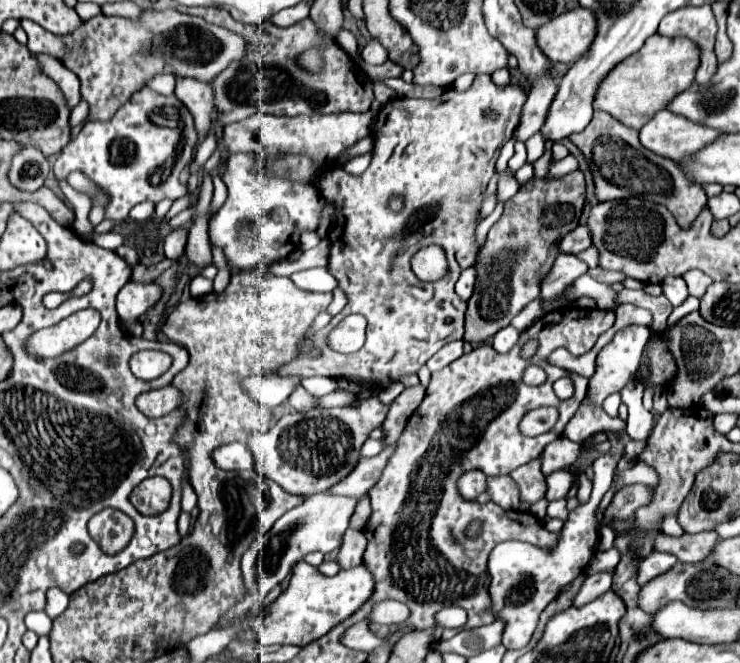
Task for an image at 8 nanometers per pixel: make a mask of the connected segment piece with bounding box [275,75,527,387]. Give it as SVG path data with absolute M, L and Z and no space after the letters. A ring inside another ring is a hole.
M477 75L473 85L463 93L455 89L447 89L437 99L397 97L379 109L379 115L373 127L373 141L375 141L373 159L367 171L359 177L353 177L345 173L341 167L335 167L319 179L321 195L335 203L335 215L337 215L335 227L329 233L329 241L331 241L329 271L335 275L335 279L339 281L339 287L347 293L347 299L349 299L345 309L333 317L333 327L349 313L361 311L361 315L367 319L367 341L359 353L345 357L331 351L325 345L325 337L331 329L321 329L311 337L313 347L299 347L301 355L285 363L281 369L277 369L275 371L277 375L287 375L287 377L357 375L385 387L393 381L399 381L405 373L417 373L419 367L427 359L431 359L445 343L463 339L465 301L457 297L457 293L453 291L453 285L459 273L471 267L473 257L477 257L479 247L475 247L475 239L473 239L473 231L477 227L475 217L469 217L469 225L465 225L465 221L453 221L453 217L445 221L445 229L441 229L441 233L445 233L445 241L449 241L449 245L445 245L445 249L449 249L449 253L445 253L449 267L445 277L437 281L419 280L411 269L411 259L419 247L431 245L429 237L437 233L437 225L433 223L439 219L443 205L477 203L473 211L473 215L477 215L487 183L495 173L495 159L499 157L499 149L517 127L517 121L521 117L519 113L525 99L527 99L525 87L513 85L513 83L505 87L497 87L489 75ZM487 113L495 113L497 117L491 119L487 117ZM393 195L405 197L405 209L399 213L393 213L387 209L387 201ZM447 317L451 317L453 321L447 323L445 321Z

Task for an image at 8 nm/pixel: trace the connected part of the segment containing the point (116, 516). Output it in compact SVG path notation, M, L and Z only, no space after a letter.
M103 509L89 521L89 533L103 553L115 555L131 541L135 525L123 511Z

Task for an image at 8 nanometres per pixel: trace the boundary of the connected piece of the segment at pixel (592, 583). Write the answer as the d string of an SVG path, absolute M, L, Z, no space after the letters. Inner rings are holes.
M613 571L587 575L585 583L581 585L581 591L573 599L573 605L583 605L591 599L597 599L597 595L601 595L601 593L607 593L611 589L611 579L613 579Z

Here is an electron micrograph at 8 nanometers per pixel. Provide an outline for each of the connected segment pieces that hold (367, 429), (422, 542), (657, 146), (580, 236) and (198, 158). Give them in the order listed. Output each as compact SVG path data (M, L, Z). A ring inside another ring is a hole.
M371 397L361 401L359 407L289 413L275 421L267 433L251 435L247 447L253 453L255 469L263 477L279 483L289 493L307 497L327 491L355 467L361 445L369 433L385 421L387 411L389 405L383 405L377 397Z
M561 307L561 309L555 309L555 311L547 313L545 317L541 317L541 321L535 321L529 329L523 331L523 335L521 335L523 339L537 339L539 341L539 349L529 361L519 357L519 345L515 345L507 353L497 353L489 343L481 343L471 353L461 355L451 365L447 365L445 369L431 375L431 381L427 385L423 403L409 417L403 433L401 433L401 437L397 441L397 449L389 457L387 467L383 469L383 475L373 485L373 489L369 489L373 513L371 513L371 519L367 521L367 527L363 531L365 537L367 537L367 549L363 553L363 565L369 569L369 573L375 579L375 589L373 589L371 601L367 605L361 605L349 619L345 619L337 627L333 627L333 631L329 635L325 635L327 641L337 643L335 639L347 627L351 627L353 623L363 621L365 615L369 615L373 601L383 601L383 599L395 599L395 601L407 603L407 607L411 609L411 615L409 615L407 623L417 627L417 629L435 627L435 639L437 641L451 639L457 633L457 629L437 627L435 613L441 611L443 607L457 605L457 607L463 607L467 611L467 623L463 625L463 629L473 629L473 627L489 625L489 623L495 621L495 617L493 617L493 613L489 609L489 593L487 593L489 577L479 577L479 575L483 575L487 571L487 557L489 557L491 549L497 543L509 541L509 539L527 541L527 543L541 545L541 547L553 547L557 543L559 533L549 533L541 525L541 521L531 513L505 511L492 501L479 503L475 500L463 499L459 495L455 483L463 473L467 473L471 469L479 469L479 471L489 473L489 475L509 475L513 469L529 463L531 459L537 459L545 445L549 445L551 441L561 437L565 425L575 415L579 403L585 399L589 381L585 377L577 375L577 373L569 373L569 371L565 371L561 367L547 365L545 359L557 347L565 347L575 357L584 355L587 351L593 349L593 345L595 345L595 341L599 339L601 333L605 333L609 327L613 327L613 323L615 323L615 311L613 309ZM527 365L539 365L547 373L547 381L543 385L537 385L537 387L525 385L523 383L523 371L527 369ZM559 377L571 377L573 379L575 395L571 399L561 401L553 393L551 385ZM537 407L555 407L559 411L559 433L549 431L547 435L539 435L539 437L523 437L519 433L519 421L523 419L523 415L529 409L537 409ZM473 521L481 523L481 533L477 537L469 539L467 537L467 527ZM433 547L435 547L435 553L445 557L447 561L433 561Z
M665 109L655 113L655 117L639 131L639 139L645 149L673 161L681 161L685 155L695 153L695 149L709 145L717 135L719 131L693 125L691 121L685 121L685 117L677 117Z
M577 225L557 243L559 253L579 253L579 251L587 249L589 245L591 245L591 241L589 241L589 231L585 229L585 225Z
M209 135L203 143L199 143L199 147L195 151L195 163L201 167L213 155L215 147L217 147L217 137L215 135Z

